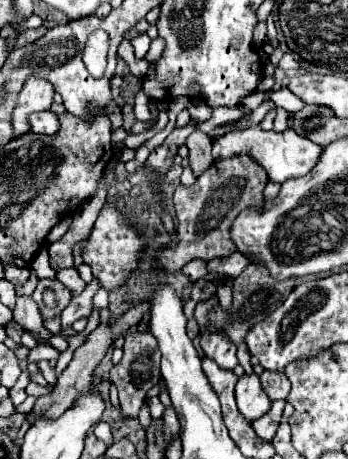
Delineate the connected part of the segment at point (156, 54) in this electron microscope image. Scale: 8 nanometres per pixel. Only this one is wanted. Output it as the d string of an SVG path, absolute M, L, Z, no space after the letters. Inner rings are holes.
M156 38L156 40L152 40L152 44L150 44L150 50L148 50L148 54L146 54L146 60L148 60L148 62L156 62L156 60L162 56L162 52L164 52L164 40L162 40L162 38Z

